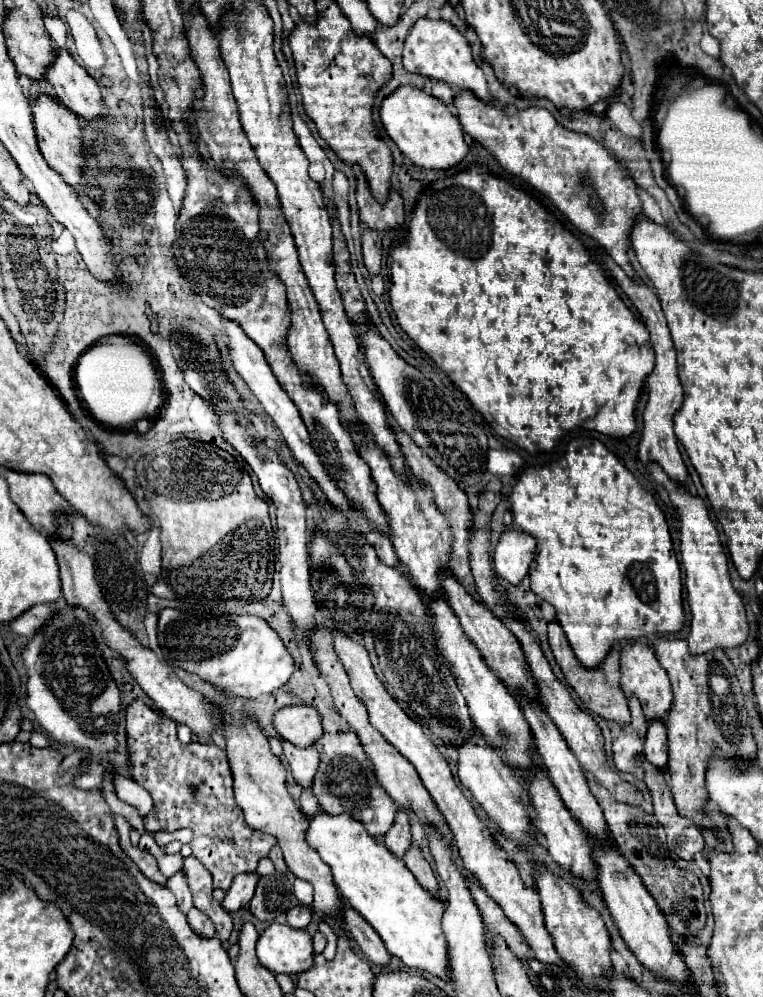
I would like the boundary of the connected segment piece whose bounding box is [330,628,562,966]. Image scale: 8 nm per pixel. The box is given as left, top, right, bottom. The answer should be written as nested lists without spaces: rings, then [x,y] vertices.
[[[332,628],[330,632],[332,632],[332,638],[334,638],[336,656],[340,658],[342,666],[344,666],[344,670],[348,674],[348,680],[350,680],[350,686],[352,686],[356,698],[368,708],[370,722],[374,724],[374,728],[394,748],[398,748],[398,752],[418,770],[422,784],[430,792],[432,800],[436,802],[438,810],[444,814],[446,824],[452,830],[454,842],[456,842],[458,852],[460,852],[460,860],[462,860],[464,868],[468,870],[468,874],[476,876],[476,880],[480,882],[480,886],[500,904],[500,908],[504,910],[506,918],[512,920],[518,926],[518,930],[522,932],[524,940],[530,944],[536,960],[540,960],[540,962],[552,962],[552,964],[560,964],[562,966],[562,960],[560,960],[560,956],[554,950],[552,936],[548,934],[548,930],[544,926],[544,914],[542,914],[542,908],[540,908],[540,900],[538,900],[536,890],[524,888],[524,882],[520,878],[518,868],[510,860],[506,860],[504,856],[498,854],[496,844],[494,844],[494,840],[490,836],[484,836],[482,822],[478,820],[478,816],[476,816],[476,812],[472,808],[472,802],[460,792],[460,788],[458,788],[458,784],[456,784],[456,780],[454,780],[454,776],[450,772],[450,766],[448,766],[446,758],[426,738],[426,734],[422,732],[422,726],[418,722],[414,722],[392,700],[392,696],[386,692],[386,688],[382,686],[382,682],[374,674],[374,668],[372,668],[372,664],[368,660],[368,652],[364,650],[364,646],[360,642],[356,642],[352,636],[338,632],[336,628]]]

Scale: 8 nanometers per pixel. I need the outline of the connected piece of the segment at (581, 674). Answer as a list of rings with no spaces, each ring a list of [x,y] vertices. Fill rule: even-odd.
[[[552,620],[552,622],[548,624],[548,640],[550,640],[550,648],[552,648],[554,656],[556,656],[560,668],[562,668],[566,680],[568,680],[568,684],[576,690],[576,694],[578,694],[578,698],[582,700],[582,704],[584,704],[590,712],[600,714],[600,716],[604,716],[606,720],[614,720],[614,722],[618,722],[618,724],[630,722],[628,700],[626,700],[626,696],[624,696],[624,692],[622,692],[622,688],[620,688],[620,662],[618,662],[620,650],[612,648],[600,666],[596,666],[596,668],[584,668],[584,666],[580,664],[580,660],[576,658],[574,650],[570,648],[562,626],[560,626],[556,620]]]

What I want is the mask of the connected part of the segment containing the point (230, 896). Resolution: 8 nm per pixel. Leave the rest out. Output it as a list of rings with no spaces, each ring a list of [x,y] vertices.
[[[238,874],[236,880],[232,882],[232,886],[226,890],[226,898],[222,902],[222,908],[230,914],[238,912],[240,908],[248,906],[248,902],[254,896],[254,888],[256,888],[258,876],[256,874]]]

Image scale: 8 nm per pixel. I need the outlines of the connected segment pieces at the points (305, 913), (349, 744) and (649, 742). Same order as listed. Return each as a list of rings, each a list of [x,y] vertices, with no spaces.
[[[296,906],[296,908],[288,910],[288,924],[292,928],[306,928],[310,918],[312,918],[312,912],[304,906]]]
[[[354,732],[324,734],[316,742],[316,748],[320,752],[320,768],[314,778],[312,790],[320,802],[320,808],[328,814],[340,814],[342,808],[356,808],[358,818],[364,822],[366,830],[374,838],[382,838],[394,824],[396,806],[378,784],[372,772],[372,764],[368,764],[368,756],[360,744],[360,738]]]
[[[650,720],[644,744],[644,756],[660,770],[666,768],[668,762],[668,746],[666,746],[666,728],[662,720]]]

